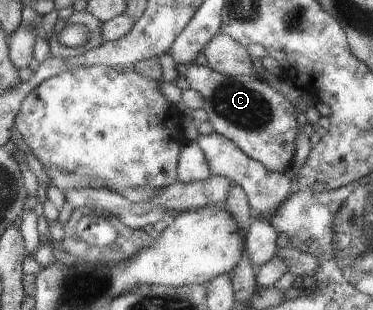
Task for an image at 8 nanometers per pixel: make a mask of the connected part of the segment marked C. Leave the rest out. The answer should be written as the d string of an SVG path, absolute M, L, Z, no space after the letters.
M175 60L177 75L185 78L190 86L204 98L204 110L208 115L210 124L220 135L237 143L252 159L263 163L273 174L290 172L293 157L295 157L295 139L299 135L301 125L297 121L298 109L292 101L289 101L283 93L267 85L261 77L229 76L214 71L210 66L201 67L197 63L177 63Z

